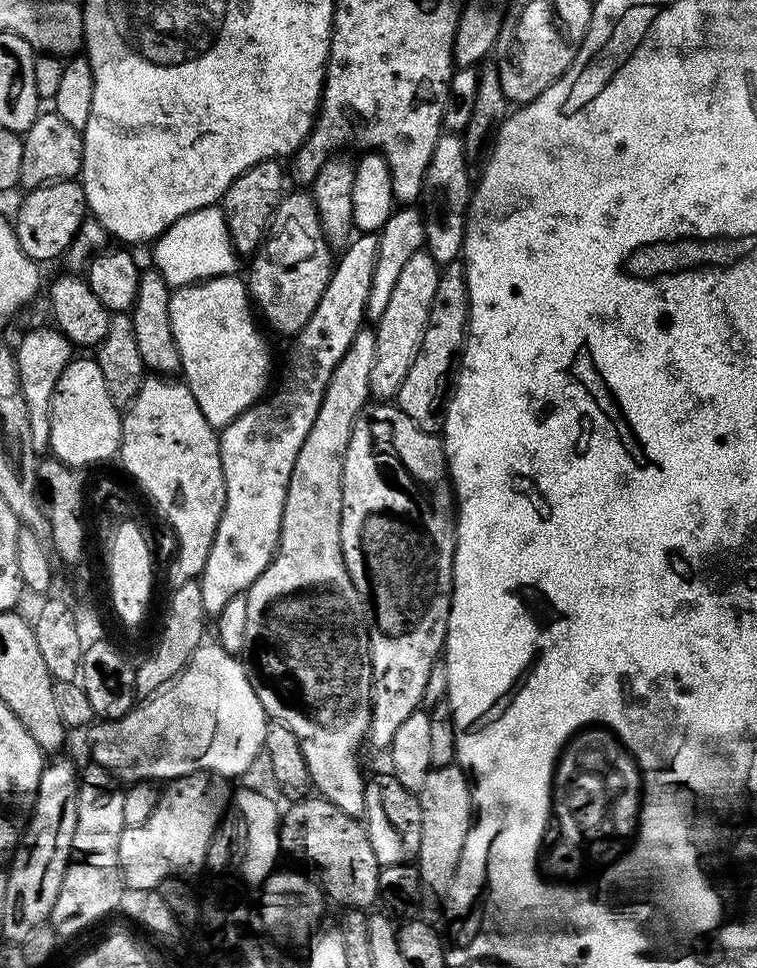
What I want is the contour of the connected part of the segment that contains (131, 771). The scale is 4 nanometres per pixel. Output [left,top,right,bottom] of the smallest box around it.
[87,642,268,782]

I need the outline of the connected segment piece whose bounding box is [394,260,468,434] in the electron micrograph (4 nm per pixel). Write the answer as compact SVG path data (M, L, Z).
M452 260L440 269L438 286L434 289L434 303L430 306L430 318L426 318L426 334L422 334L422 342L418 346L418 354L414 354L414 362L410 362L410 371L406 373L406 382L402 382L402 390L398 390L394 401L397 408L403 410L406 418L410 418L423 432L439 433L444 427L444 419L448 413L450 389L455 385L464 354L464 341L468 339L468 283L464 266L460 260Z

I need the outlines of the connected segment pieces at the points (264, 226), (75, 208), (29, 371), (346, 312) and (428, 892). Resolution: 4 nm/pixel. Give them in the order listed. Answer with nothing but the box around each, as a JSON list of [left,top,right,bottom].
[[222,159,286,254],[14,179,89,262],[15,327,74,450],[198,234,379,618],[414,762,474,909]]

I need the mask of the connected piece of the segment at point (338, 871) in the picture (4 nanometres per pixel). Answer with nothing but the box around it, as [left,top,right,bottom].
[280,794,382,909]

